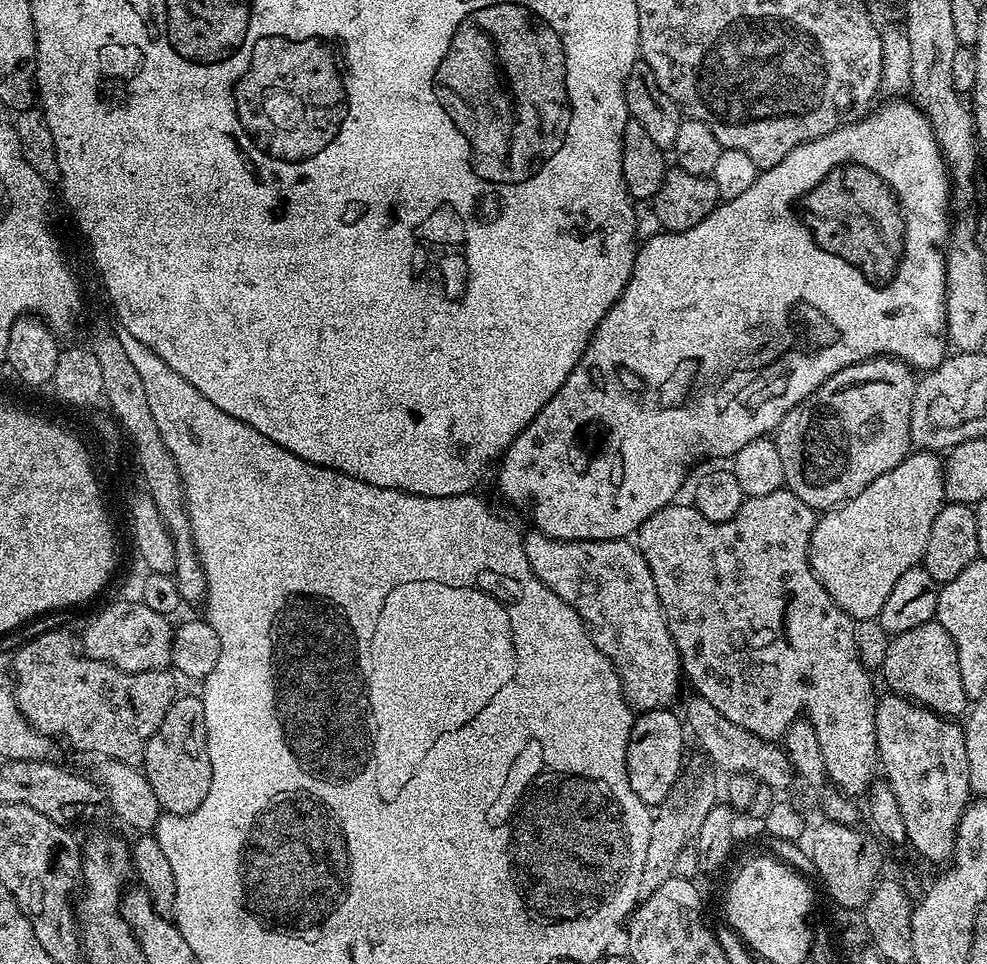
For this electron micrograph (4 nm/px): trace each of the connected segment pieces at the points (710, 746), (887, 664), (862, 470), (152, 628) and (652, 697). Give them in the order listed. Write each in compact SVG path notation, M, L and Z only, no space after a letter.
M695 694L689 695L689 697L684 704L684 712L682 711L683 723L686 725L691 739L693 736L700 743L701 750L705 752L701 753L719 771L721 768L724 774L749 772L763 787L773 790L779 790L779 788L786 787L791 781L793 782L792 764L788 760L785 749L779 743L763 740L750 734L750 730L742 730L742 726L734 726L734 722L727 720L723 714L718 714L718 710L714 710L714 706L710 706L710 702L706 702L706 698Z
M934 618L889 639L882 675L895 695L904 696L942 717L963 717L970 707L966 690L962 690L962 676L958 674L958 650L954 638L950 638Z
M875 356L873 360L851 364L822 382L818 390L811 392L801 404L790 410L790 414L786 414L786 418L782 418L774 433L788 491L802 498L802 502L813 510L827 510L866 490L866 486L870 486L874 478L882 478L886 470L894 470L912 448L910 406L916 382L913 369L890 356Z
M139 599L116 600L113 604L108 604L88 625L84 628L84 633L79 633L78 644L83 655L91 660L100 660L103 664L113 664L118 670L123 672L159 672L167 669L172 663L172 634L173 625L169 617L158 614L158 610L150 610L150 606L140 603Z
M535 530L529 531L529 533L529 536L525 535L523 537L523 541L524 549L526 550L526 558L530 562L534 574L550 590L554 590L554 594L558 594L558 598L562 598L562 602L566 602L570 605L570 607L584 619L588 633L591 634L592 640L598 646L598 650L602 650L602 654L606 654L606 658L612 661L614 670L620 679L620 685L624 688L624 697L628 699L633 709L647 710L649 708L671 705L671 700L675 698L676 691L680 688L680 680L682 684L680 655L674 646L674 638L670 634L668 623L664 617L664 611L660 605L658 586L654 586L654 574L650 574L650 566L646 562L644 555L637 550L635 543L628 538L623 540L555 540L549 536L543 536L540 532Z

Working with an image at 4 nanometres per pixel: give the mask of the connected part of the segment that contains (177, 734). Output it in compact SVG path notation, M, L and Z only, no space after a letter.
M180 694L172 701L166 718L162 718L162 726L146 742L142 771L167 815L185 816L202 806L202 798L210 790L212 767L206 750L206 710L199 695Z

